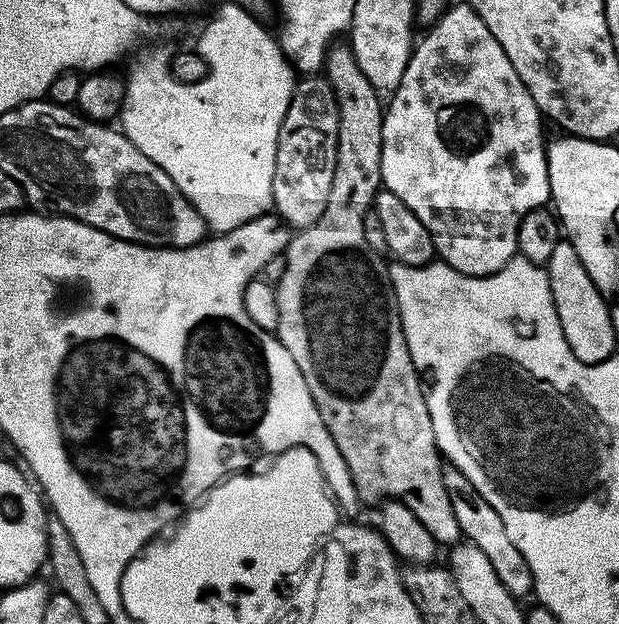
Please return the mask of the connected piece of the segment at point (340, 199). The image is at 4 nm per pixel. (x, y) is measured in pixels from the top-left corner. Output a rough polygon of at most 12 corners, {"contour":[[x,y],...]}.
{"contour":[[350,46],[333,189],[275,292],[360,500],[461,532],[388,268],[385,103]]}

